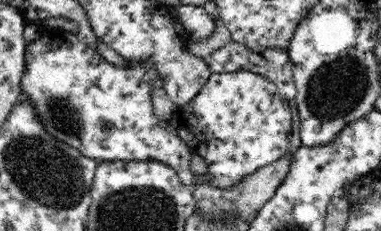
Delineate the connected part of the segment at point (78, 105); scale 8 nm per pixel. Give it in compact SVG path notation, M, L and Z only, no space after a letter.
M40 24L40 36L26 44L26 70L22 75L21 89L34 107L45 131L55 139L79 150L84 157L98 163L105 161L159 161L167 165L187 186L208 183L209 173L199 176L191 169L192 153L179 138L168 120L161 120L153 112L151 83L157 77L157 68L149 62L129 61L128 66L109 63L101 54L90 48L77 35Z

